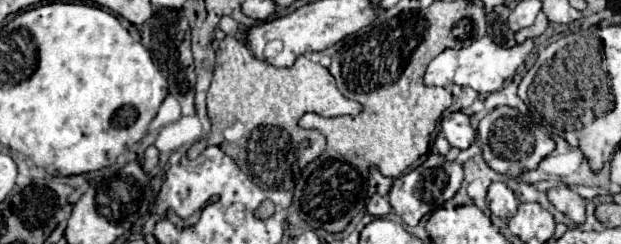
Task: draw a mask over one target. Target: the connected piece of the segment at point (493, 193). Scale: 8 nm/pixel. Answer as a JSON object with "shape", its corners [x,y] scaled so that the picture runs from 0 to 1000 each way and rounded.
{"shape":[[[812,746],[789,754],[783,811],[786,811],[786,844],[789,844],[792,877],[802,893],[812,893],[812,902],[824,893],[837,836],[837,820],[828,803],[828,787]]]}

